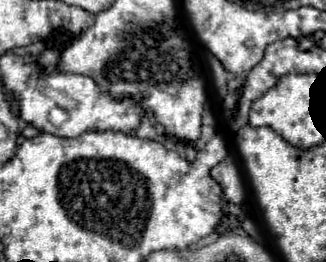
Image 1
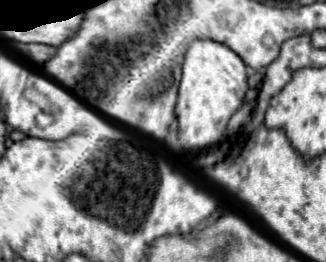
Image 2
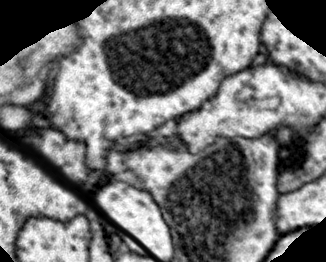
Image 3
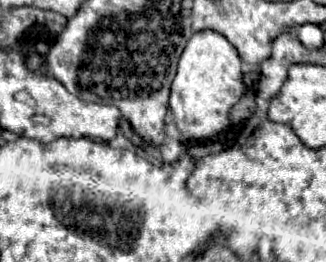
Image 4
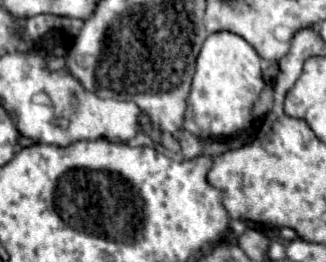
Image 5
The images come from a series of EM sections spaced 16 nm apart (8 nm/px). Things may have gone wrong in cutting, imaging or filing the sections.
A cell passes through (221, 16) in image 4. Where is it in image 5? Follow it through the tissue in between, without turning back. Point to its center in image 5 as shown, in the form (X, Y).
(268, 22)

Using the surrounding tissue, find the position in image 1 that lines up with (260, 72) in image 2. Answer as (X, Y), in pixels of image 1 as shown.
(240, 78)

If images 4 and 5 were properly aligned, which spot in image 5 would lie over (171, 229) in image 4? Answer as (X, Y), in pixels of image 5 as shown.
(177, 225)

